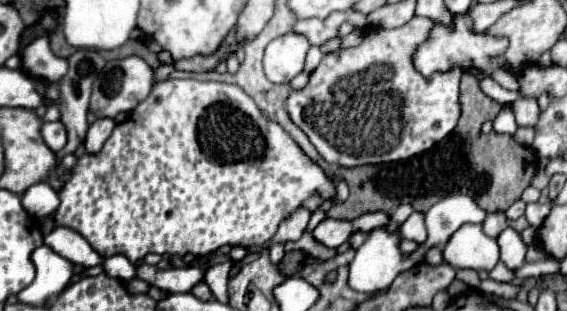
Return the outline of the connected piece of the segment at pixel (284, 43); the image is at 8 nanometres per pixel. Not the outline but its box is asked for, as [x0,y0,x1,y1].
[264,33,310,83]

